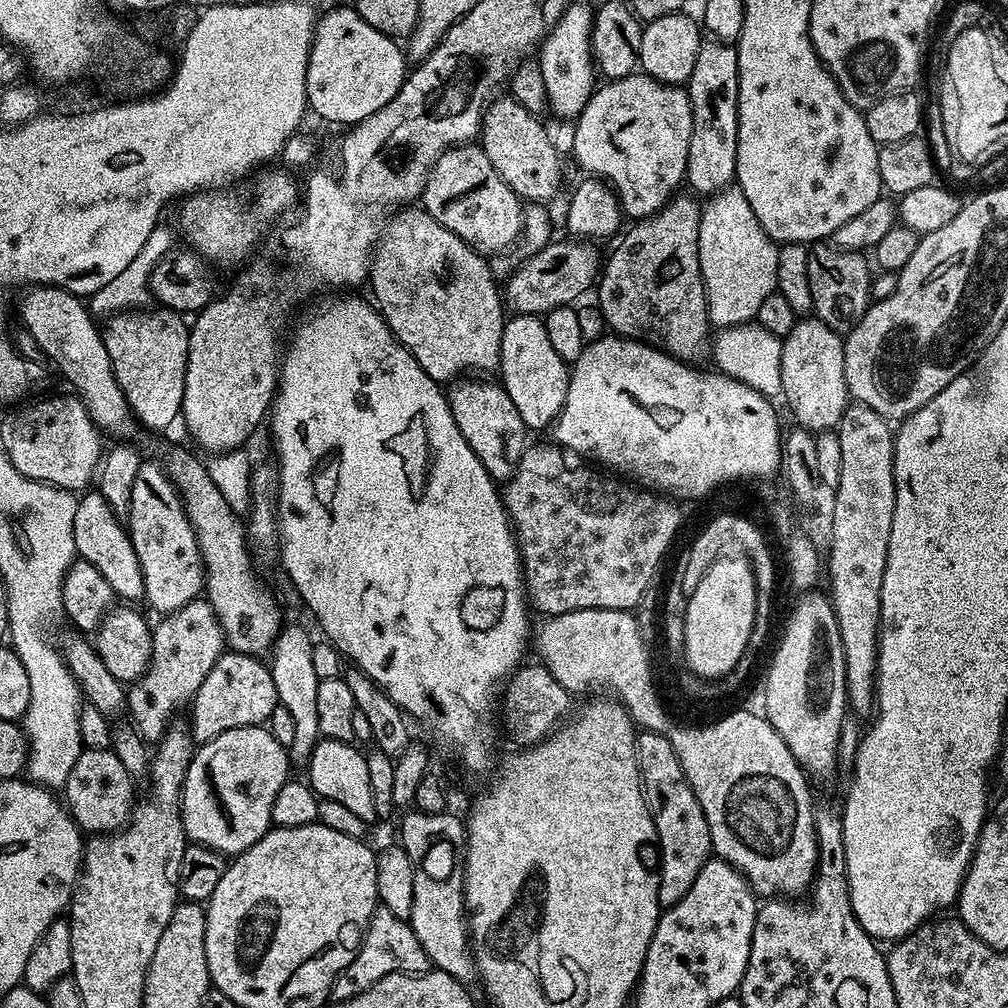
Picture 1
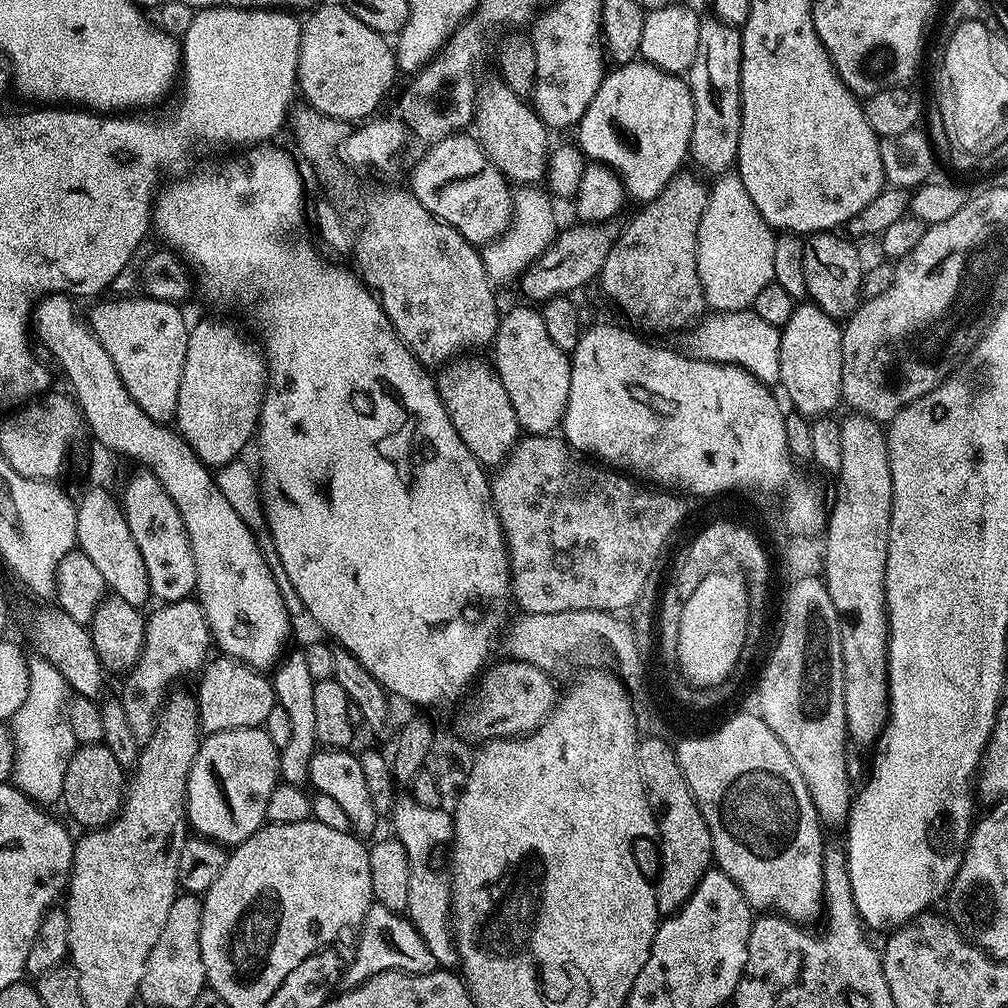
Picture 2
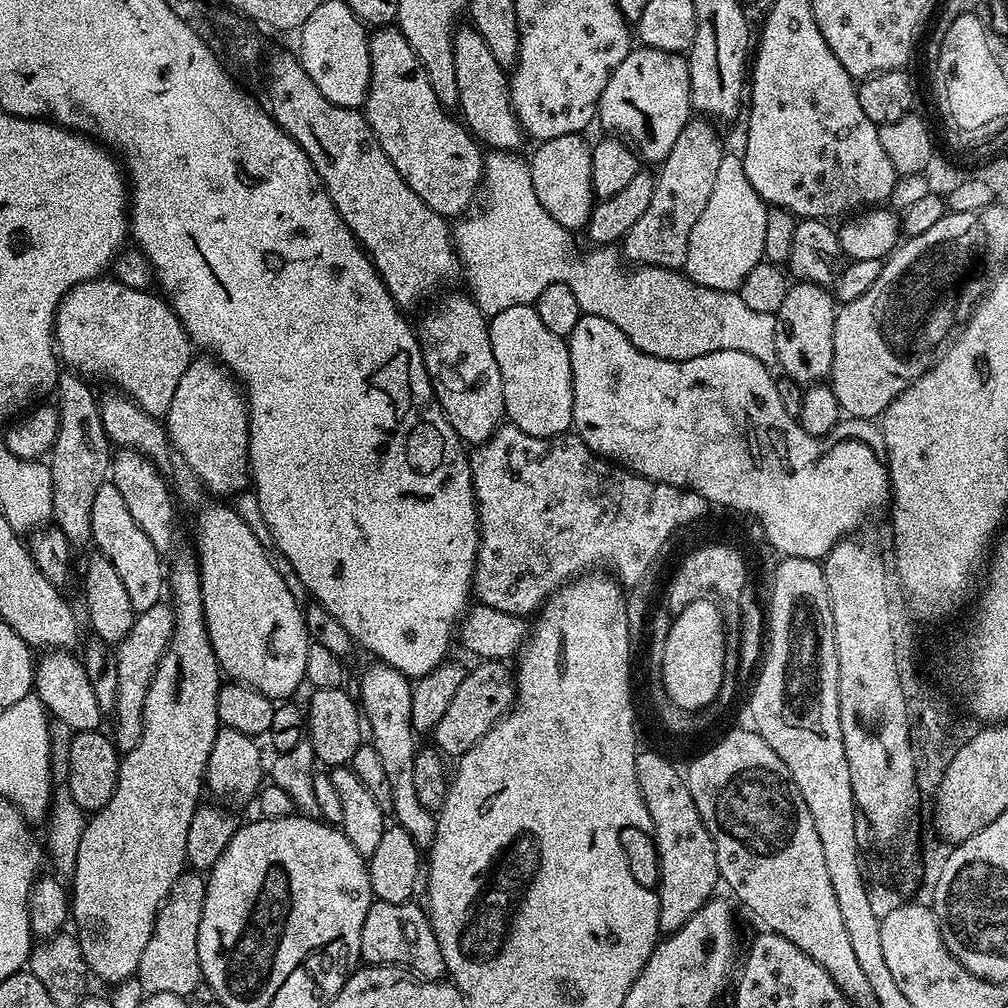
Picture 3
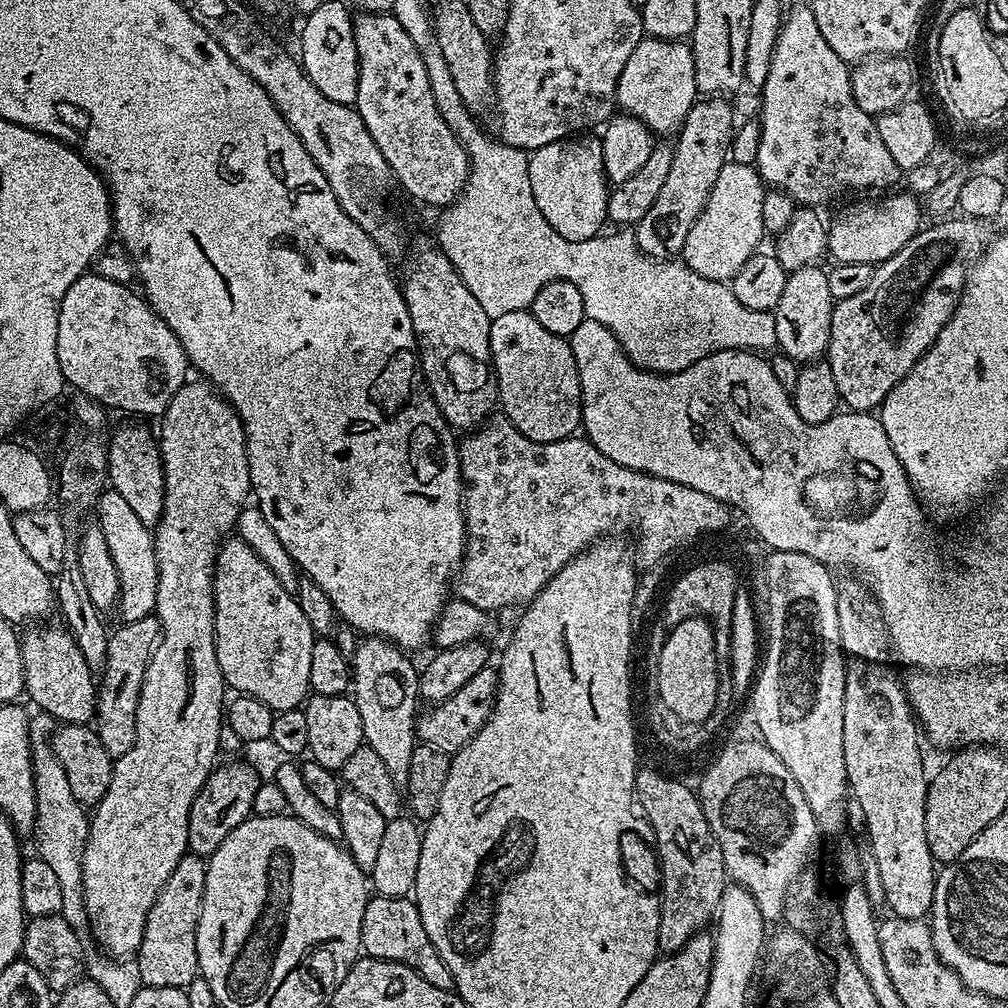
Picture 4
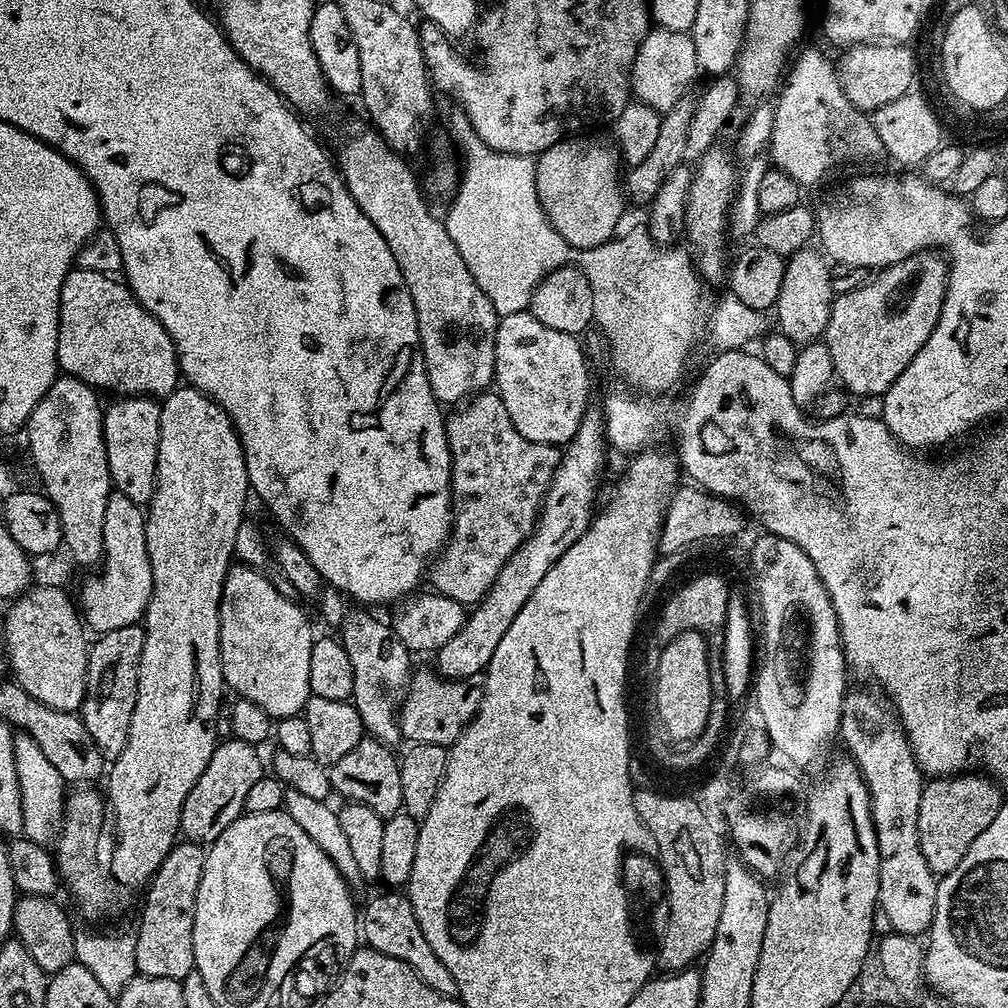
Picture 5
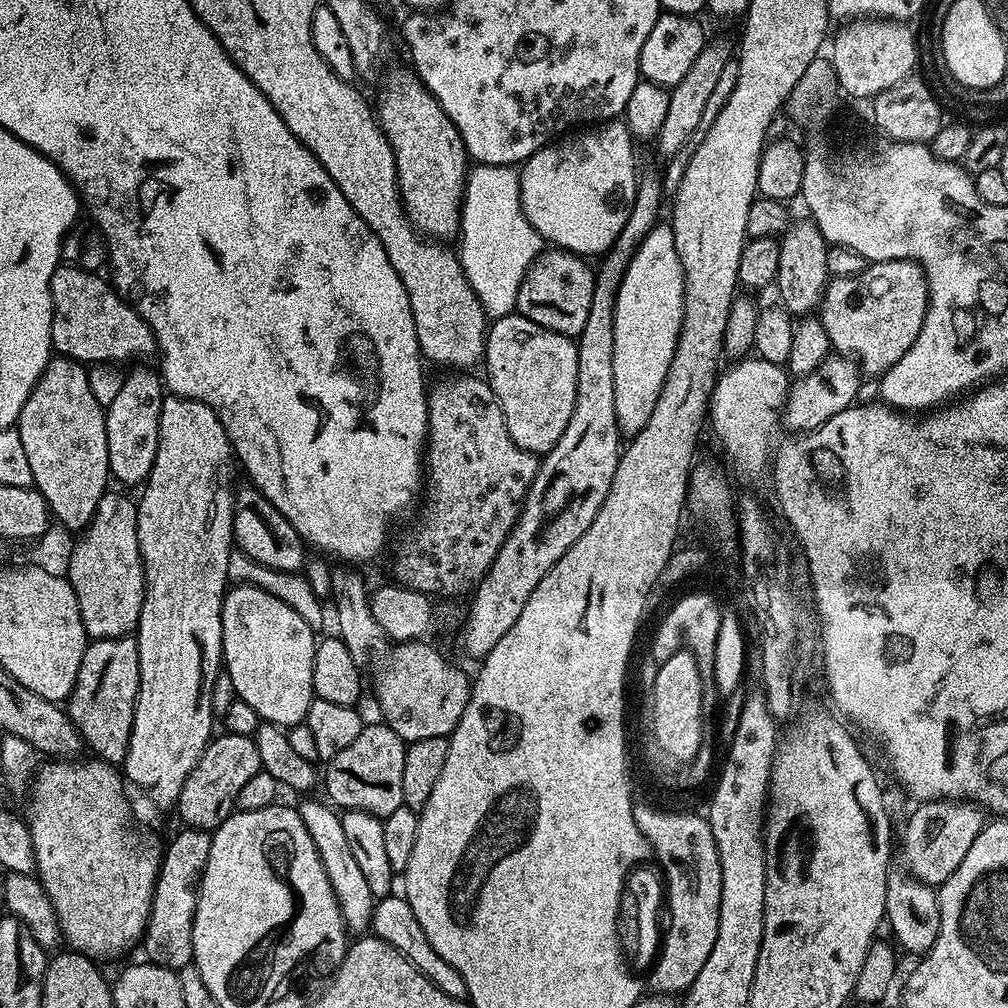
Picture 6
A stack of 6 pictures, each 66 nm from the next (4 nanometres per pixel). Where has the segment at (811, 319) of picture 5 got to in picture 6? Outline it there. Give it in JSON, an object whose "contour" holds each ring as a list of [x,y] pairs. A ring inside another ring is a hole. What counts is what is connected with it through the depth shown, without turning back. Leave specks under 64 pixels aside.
{"contour":[[[804,218],[801,224],[793,223],[788,231],[779,237],[779,241],[778,274],[776,275],[774,292],[780,295],[779,303],[785,311],[791,313],[796,318],[807,317],[819,309],[824,290],[828,287],[830,275],[826,266],[826,258],[830,245],[822,238],[822,230],[818,230],[818,226],[808,218]]]}

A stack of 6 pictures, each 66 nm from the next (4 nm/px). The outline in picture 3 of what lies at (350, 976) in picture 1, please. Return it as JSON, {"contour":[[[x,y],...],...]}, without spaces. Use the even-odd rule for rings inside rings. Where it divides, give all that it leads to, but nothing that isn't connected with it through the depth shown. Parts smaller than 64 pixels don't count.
{"contour":[[[373,899],[366,922],[362,922],[360,959],[365,965],[394,964],[426,980],[443,981],[448,971],[427,911],[416,902],[399,904]]]}

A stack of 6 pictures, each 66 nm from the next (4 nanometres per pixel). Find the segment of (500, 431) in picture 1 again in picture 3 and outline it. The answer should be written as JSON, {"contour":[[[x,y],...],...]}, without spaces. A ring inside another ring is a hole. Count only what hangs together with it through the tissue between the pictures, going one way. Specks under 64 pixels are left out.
{"contour":[[[451,292],[444,294],[449,296],[442,297],[437,308],[432,308],[425,314],[420,328],[418,324],[420,351],[424,353],[424,365],[436,400],[446,414],[450,426],[459,434],[465,445],[479,446],[496,433],[506,416],[502,394],[502,370],[498,370],[498,358],[494,358],[494,350],[490,346],[489,321],[475,299],[468,294],[463,296],[460,292]]]}

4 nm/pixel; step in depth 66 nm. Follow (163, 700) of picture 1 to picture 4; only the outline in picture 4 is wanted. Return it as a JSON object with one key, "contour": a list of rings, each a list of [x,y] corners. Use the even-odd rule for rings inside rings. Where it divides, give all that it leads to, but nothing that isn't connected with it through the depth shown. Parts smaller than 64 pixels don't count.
{"contour":[[[155,615],[138,618],[129,624],[121,623],[120,629],[113,631],[108,638],[106,662],[102,675],[98,680],[96,694],[96,715],[94,727],[98,738],[102,738],[102,746],[106,746],[106,754],[118,757],[126,754],[130,746],[134,746],[134,730],[138,714],[138,698],[142,690],[142,678],[160,638],[160,621]]]}

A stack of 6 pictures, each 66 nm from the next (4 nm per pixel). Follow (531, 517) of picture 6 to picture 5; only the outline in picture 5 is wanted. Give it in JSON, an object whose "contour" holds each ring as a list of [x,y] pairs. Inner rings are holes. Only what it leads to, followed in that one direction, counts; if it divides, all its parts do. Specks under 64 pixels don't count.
{"contour":[[[585,411],[572,440],[563,449],[560,464],[552,474],[548,491],[544,493],[532,533],[521,542],[518,550],[514,550],[514,554],[510,554],[510,558],[506,558],[506,566],[498,570],[494,586],[490,586],[486,595],[465,615],[462,630],[458,630],[458,634],[454,634],[454,638],[434,654],[435,671],[444,679],[465,680],[479,676],[487,669],[490,658],[494,658],[494,649],[498,642],[502,642],[502,634],[510,630],[510,622],[518,618],[518,610],[526,606],[538,582],[546,578],[546,570],[550,570],[550,566],[554,566],[554,562],[558,562],[578,542],[578,538],[582,538],[592,523],[606,449],[603,415],[592,411]]]}

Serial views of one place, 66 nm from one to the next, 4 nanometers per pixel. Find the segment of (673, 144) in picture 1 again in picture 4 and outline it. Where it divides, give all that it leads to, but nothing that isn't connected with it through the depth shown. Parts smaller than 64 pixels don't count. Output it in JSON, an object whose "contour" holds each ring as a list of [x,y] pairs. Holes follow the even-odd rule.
{"contour":[[[645,35],[634,47],[618,78],[616,104],[627,115],[642,121],[653,134],[660,134],[675,133],[697,99],[691,47],[684,40],[663,40]]]}

